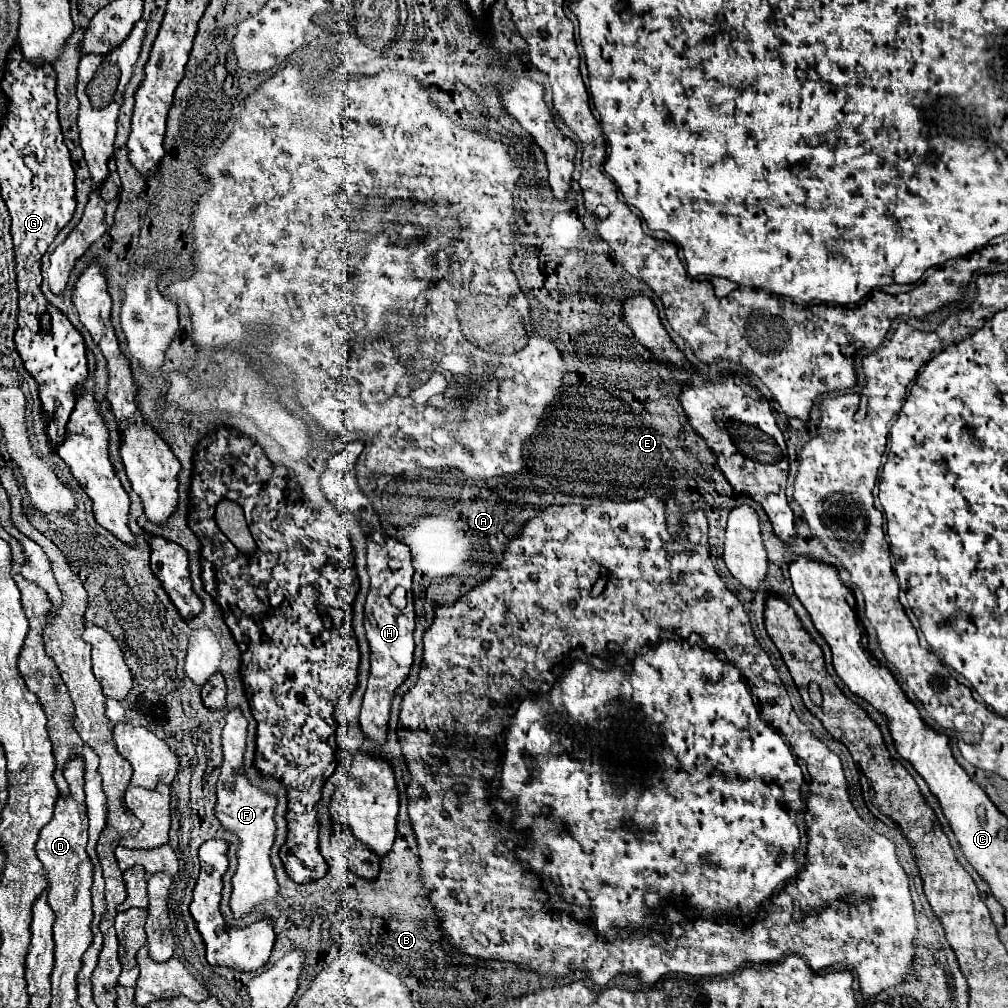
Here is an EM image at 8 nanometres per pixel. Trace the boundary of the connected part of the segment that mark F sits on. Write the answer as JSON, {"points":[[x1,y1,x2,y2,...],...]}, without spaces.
{"points":[[235,708,225,716,225,728,221,734,221,744,223,744,223,764,221,764,221,774,217,780,217,806,215,806,215,816,221,822,221,826,235,834,239,838,239,848,237,848,237,870,235,876,231,878,233,890,231,890,231,910,233,918,241,920,249,916,259,904,265,902,275,902,279,896,279,886,275,880,275,872,269,860,269,850,275,840,275,822,273,822,273,812,275,812,275,796,269,796,267,792,261,792,259,788,251,786,247,778,243,776,243,752,245,752,245,736,247,736,247,720,243,718,241,710]]}

